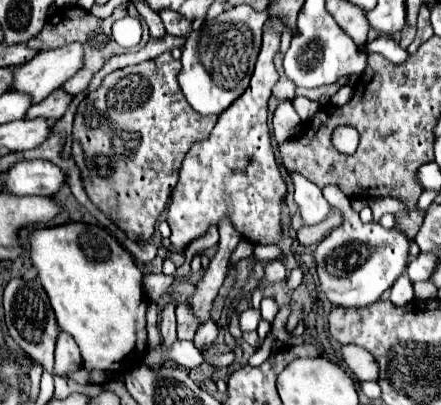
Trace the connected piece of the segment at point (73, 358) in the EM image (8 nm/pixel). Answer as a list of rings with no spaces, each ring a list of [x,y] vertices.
[[[59,332],[57,344],[55,344],[55,374],[63,376],[65,372],[79,370],[81,368],[81,354],[79,348],[67,332]]]

